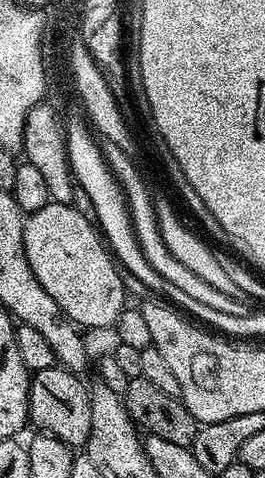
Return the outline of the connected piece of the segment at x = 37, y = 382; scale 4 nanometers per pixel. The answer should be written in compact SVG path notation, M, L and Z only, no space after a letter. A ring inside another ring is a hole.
M57 364L35 371L28 383L28 416L31 425L36 425L37 431L53 434L55 438L73 448L87 447L90 432L92 399L89 387L84 387L80 381L77 375Z

